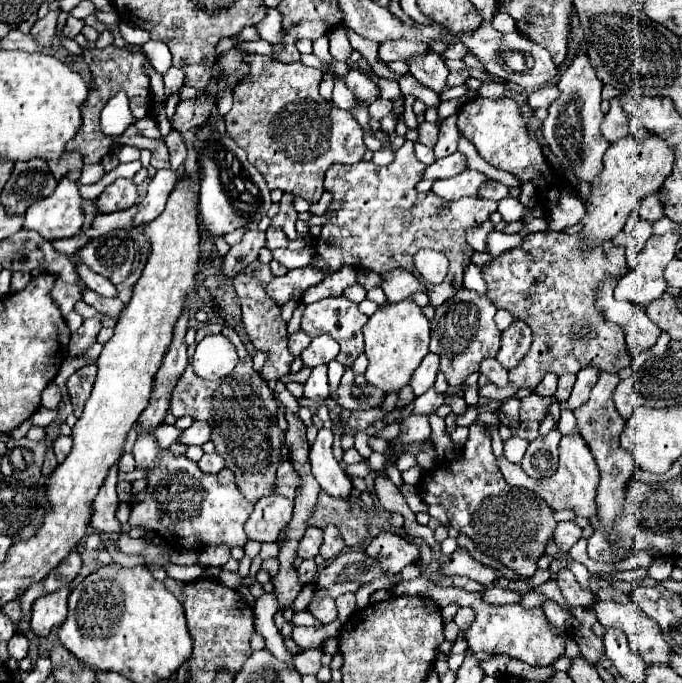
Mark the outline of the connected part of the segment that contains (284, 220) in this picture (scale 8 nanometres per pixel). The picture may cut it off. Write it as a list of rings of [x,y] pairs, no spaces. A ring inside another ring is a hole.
[[[285,192],[283,198],[281,198],[281,210],[279,210],[279,214],[271,220],[271,224],[273,224],[275,228],[283,228],[283,230],[285,230],[285,234],[287,234],[289,240],[295,240],[295,238],[299,236],[297,230],[295,230],[297,212],[295,212],[295,208],[293,208],[293,200],[295,200],[295,196],[289,194],[289,192]]]

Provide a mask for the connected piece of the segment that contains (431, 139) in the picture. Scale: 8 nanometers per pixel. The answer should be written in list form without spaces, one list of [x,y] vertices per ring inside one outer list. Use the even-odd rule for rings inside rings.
[[[423,122],[419,126],[419,142],[425,146],[435,146],[439,136],[439,122]]]

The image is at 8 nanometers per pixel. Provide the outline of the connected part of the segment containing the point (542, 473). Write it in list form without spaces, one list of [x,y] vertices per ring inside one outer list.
[[[553,428],[547,436],[535,438],[529,444],[525,458],[521,462],[523,470],[533,478],[553,476],[559,462],[559,452],[557,452],[559,440],[561,440],[561,432],[557,428]]]

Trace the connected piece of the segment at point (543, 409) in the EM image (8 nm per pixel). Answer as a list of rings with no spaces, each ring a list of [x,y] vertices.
[[[529,394],[521,400],[521,420],[543,420],[549,412],[549,404],[555,398],[543,398],[537,394]]]

